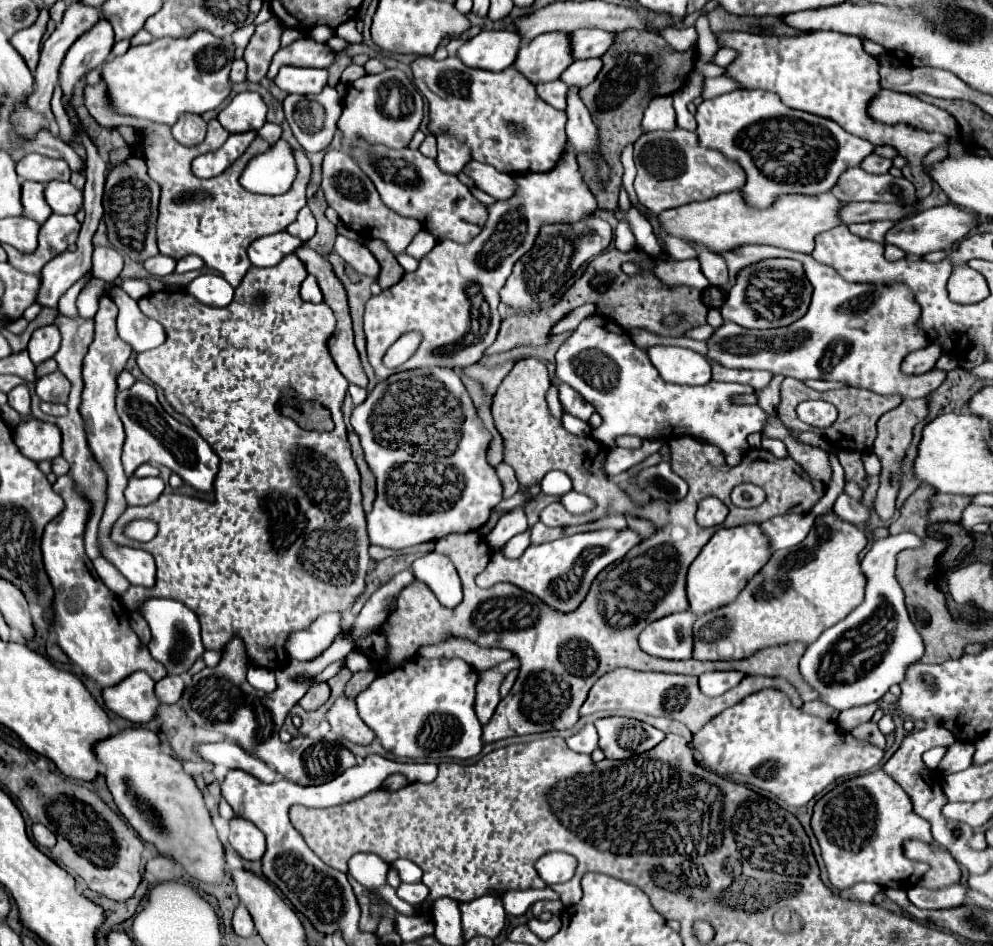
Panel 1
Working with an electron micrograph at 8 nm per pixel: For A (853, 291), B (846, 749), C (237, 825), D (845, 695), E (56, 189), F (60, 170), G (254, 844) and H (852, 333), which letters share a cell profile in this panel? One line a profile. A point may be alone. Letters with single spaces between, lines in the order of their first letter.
A H
B
C G
D
E
F

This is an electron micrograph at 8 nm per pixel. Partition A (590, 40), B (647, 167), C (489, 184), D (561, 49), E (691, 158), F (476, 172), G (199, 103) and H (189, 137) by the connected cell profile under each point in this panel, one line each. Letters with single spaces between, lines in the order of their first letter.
A
B E
C F
D
G
H

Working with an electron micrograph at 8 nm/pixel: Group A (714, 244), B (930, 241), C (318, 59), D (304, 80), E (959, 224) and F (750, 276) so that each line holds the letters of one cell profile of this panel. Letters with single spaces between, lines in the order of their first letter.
A
B E
C
D
F

